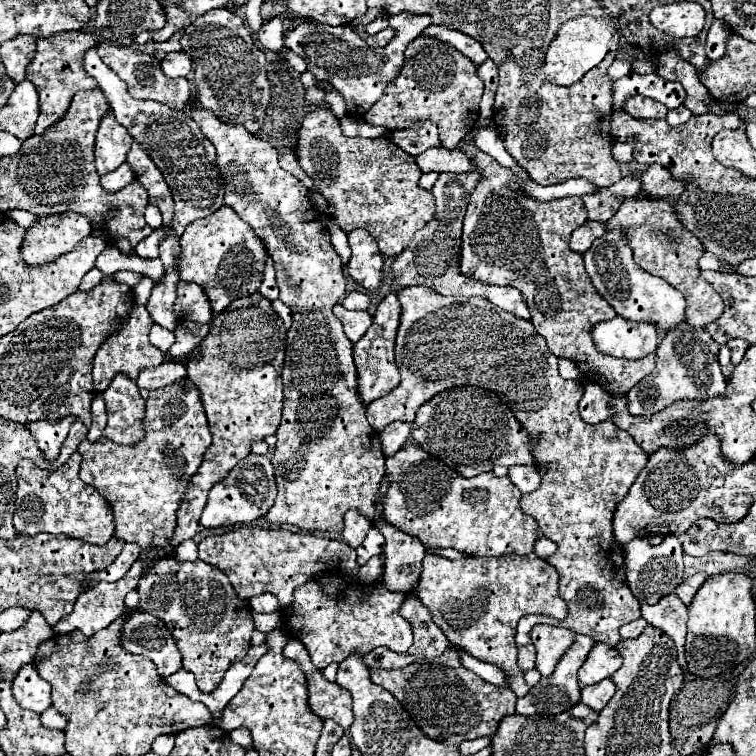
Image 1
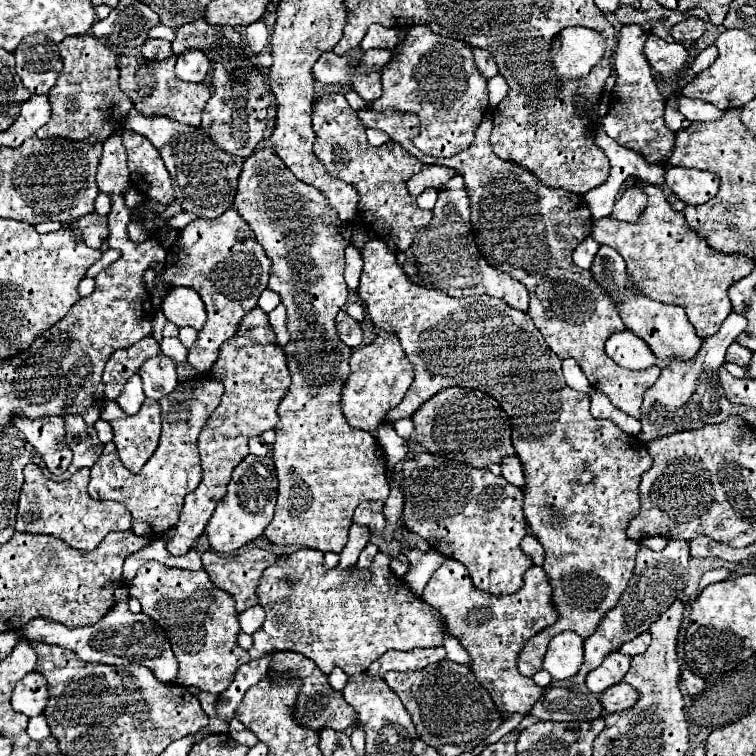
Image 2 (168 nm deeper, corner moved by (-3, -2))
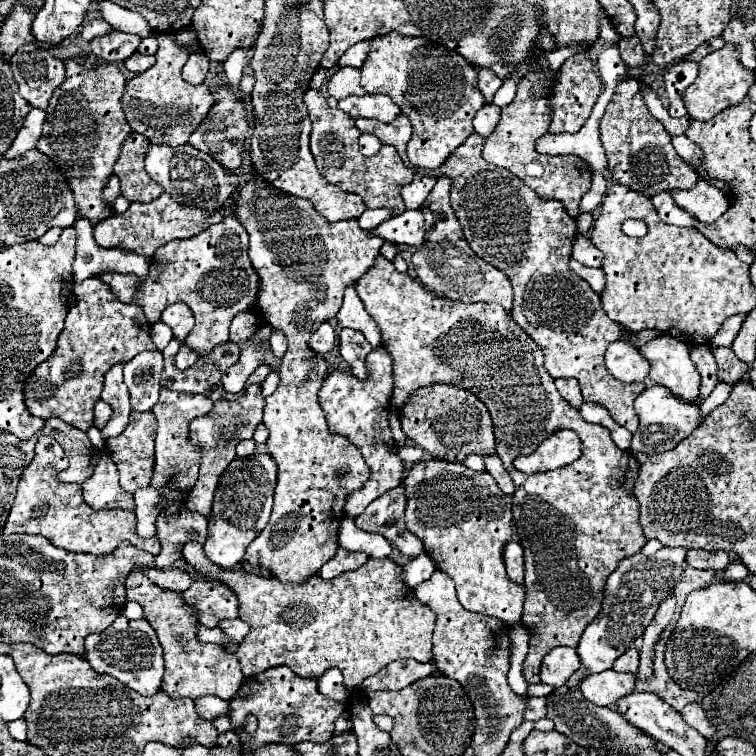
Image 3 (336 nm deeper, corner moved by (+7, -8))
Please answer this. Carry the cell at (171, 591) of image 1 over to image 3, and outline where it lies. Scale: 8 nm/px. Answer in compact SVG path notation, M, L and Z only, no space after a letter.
M134 571L126 581L126 597L140 603L140 607L144 609L144 619L154 627L160 645L164 647L166 675L162 681L162 691L166 691L172 699L200 699L206 695L214 695L228 701L234 697L244 679L236 655L226 653L220 645L200 643L196 639L196 615L178 593L162 591L160 587L150 583L150 579L142 571Z

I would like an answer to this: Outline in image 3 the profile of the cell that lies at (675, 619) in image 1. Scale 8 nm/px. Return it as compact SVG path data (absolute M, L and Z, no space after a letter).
M690 703L686 705L686 709L682 709L682 719L694 727L696 731L700 731L700 735L704 735L706 739L712 739L716 733L716 727L706 719L704 709L700 707L700 703Z

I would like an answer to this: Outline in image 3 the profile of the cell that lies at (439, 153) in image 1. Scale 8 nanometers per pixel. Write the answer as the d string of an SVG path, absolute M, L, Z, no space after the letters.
M416 175L410 185L402 187L402 199L406 203L406 209L420 209L424 199L428 197L430 189L434 187L434 183L436 183L436 177Z

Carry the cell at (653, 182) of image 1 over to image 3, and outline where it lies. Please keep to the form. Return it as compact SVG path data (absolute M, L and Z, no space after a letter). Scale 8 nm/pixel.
M702 179L690 191L672 191L672 197L682 209L696 215L702 223L716 221L730 207L726 195Z

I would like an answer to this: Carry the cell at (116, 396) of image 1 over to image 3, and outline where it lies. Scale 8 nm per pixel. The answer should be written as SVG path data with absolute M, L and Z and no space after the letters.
M152 411L130 413L130 423L118 437L112 437L106 441L106 449L110 459L116 463L120 473L120 485L134 493L138 487L150 485L150 475L154 473L154 437L156 437L156 417Z

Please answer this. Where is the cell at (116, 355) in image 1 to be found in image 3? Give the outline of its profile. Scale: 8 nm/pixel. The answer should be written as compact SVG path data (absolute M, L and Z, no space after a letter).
M114 365L106 373L102 401L112 407L112 419L102 429L102 439L110 439L110 437L120 435L126 429L128 417L130 417L130 411L132 411L130 399L128 399L128 389L122 381L122 367L124 365Z

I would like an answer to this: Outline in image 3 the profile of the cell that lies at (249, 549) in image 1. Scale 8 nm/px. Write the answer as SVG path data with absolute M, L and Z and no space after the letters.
M194 581L192 587L182 593L182 599L196 611L198 623L208 629L216 627L222 619L238 617L238 599L218 581Z

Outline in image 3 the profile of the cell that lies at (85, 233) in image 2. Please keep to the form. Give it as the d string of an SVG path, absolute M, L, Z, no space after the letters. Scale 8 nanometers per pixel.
M162 193L158 199L152 203L132 203L130 209L122 215L112 215L110 219L98 223L94 227L94 239L100 247L116 247L124 251L134 251L144 257L152 257L154 251L168 241L174 239L190 239L204 231L210 223L208 219L214 215L210 209L196 209L196 207L186 207L176 203L168 193Z

